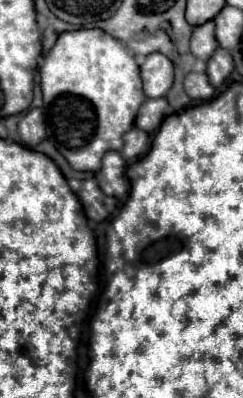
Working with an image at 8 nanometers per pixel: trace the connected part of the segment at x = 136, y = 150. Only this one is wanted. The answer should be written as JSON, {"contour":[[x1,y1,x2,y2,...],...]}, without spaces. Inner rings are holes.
{"contour":[[131,128,125,136,123,136,123,150,121,150,121,156,125,156,127,162,133,162,133,160,139,160,141,156,145,156,149,152,149,142,151,142,151,136,147,132,141,132,139,128]]}

